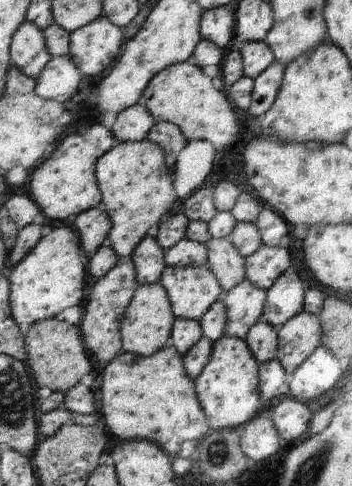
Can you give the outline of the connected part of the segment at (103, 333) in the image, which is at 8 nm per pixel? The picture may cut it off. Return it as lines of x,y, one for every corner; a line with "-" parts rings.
131,259
123,260
117,264
92,287
79,326
85,336
85,343
88,345
89,351
92,351
99,360
109,364
123,352
122,322
133,296
140,287
136,265

